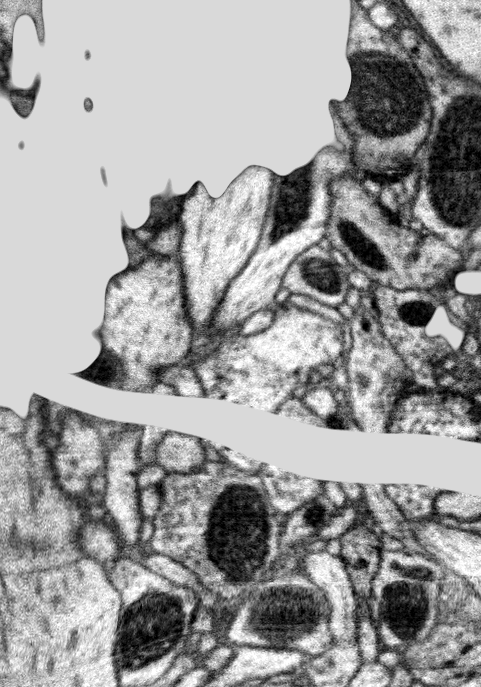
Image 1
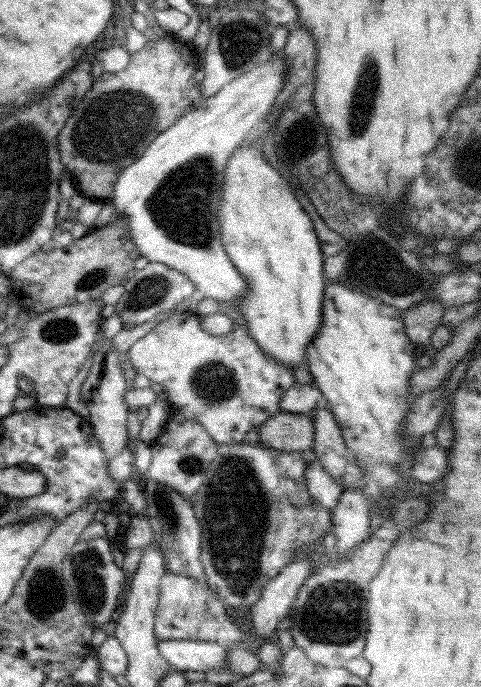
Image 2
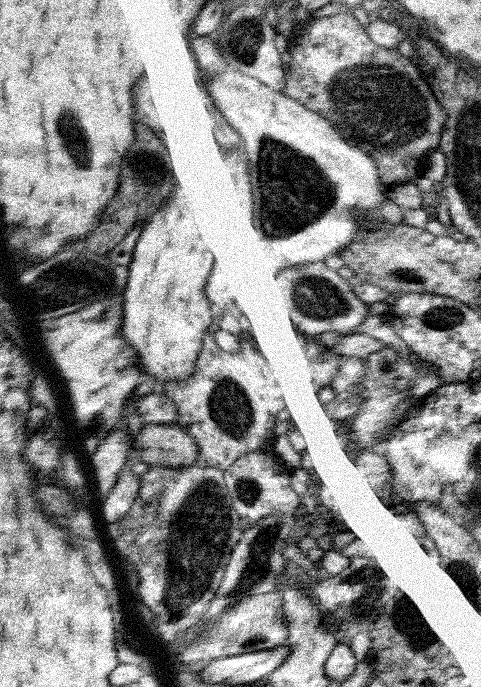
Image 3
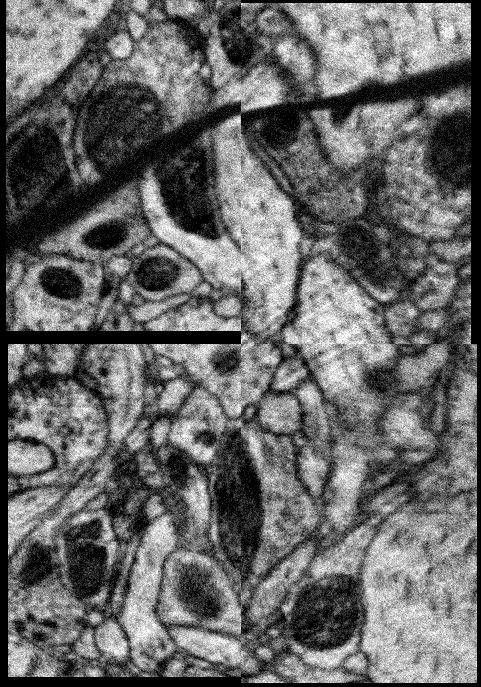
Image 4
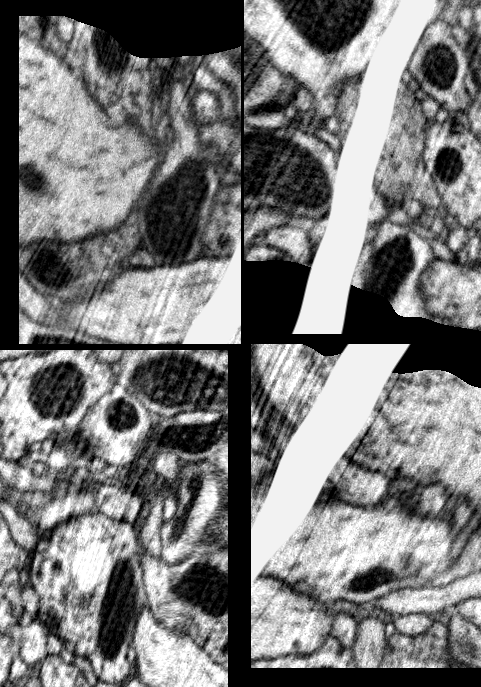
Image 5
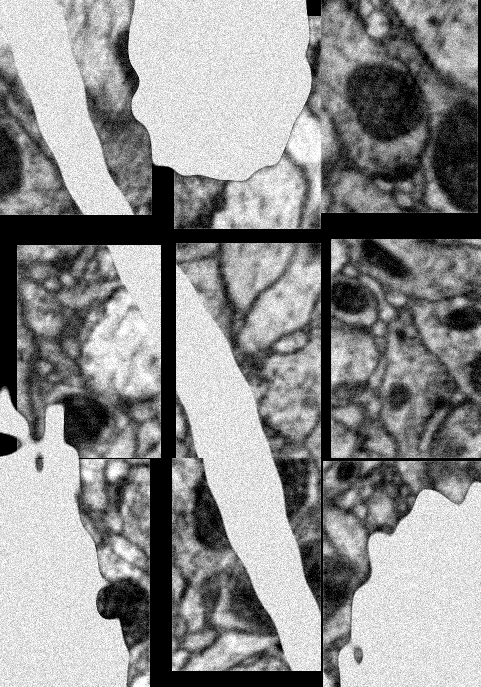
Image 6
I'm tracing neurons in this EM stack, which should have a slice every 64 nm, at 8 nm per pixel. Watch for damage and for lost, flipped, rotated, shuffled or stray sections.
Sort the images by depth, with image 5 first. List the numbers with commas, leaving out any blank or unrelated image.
5, 3, 2, 4, 1, 6

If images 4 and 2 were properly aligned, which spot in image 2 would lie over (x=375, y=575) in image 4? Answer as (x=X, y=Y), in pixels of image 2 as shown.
(x=381, y=588)

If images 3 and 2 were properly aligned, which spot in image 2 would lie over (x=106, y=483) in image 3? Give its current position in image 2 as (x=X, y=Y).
(x=329, y=471)

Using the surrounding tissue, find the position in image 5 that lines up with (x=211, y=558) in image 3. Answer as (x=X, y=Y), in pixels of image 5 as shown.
(x=190, y=397)

